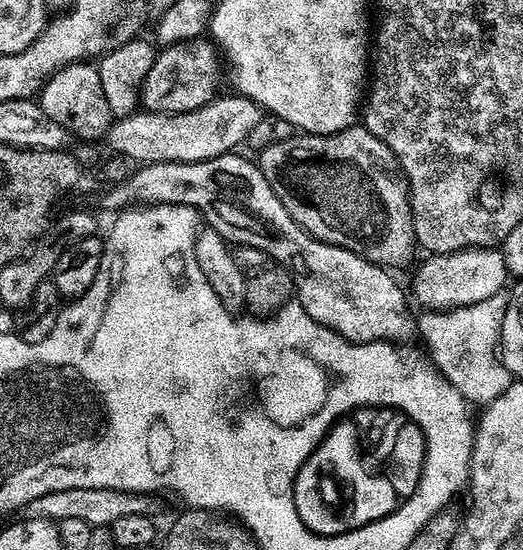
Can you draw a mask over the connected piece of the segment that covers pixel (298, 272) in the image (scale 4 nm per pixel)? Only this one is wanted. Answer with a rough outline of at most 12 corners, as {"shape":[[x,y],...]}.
{"shape":[[257,162],[148,163],[102,207],[183,203],[350,343],[415,330],[391,272],[308,234]]}

